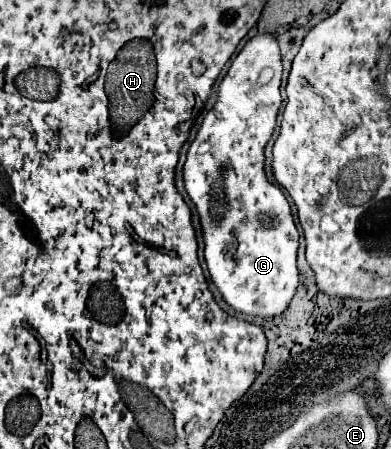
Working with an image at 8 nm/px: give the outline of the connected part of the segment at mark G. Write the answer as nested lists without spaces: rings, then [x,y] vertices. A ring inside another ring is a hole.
[[[263,34],[249,40],[243,50],[237,54],[233,64],[227,70],[227,76],[219,84],[215,106],[205,114],[203,124],[193,140],[187,162],[183,168],[185,188],[195,202],[203,232],[205,232],[205,262],[211,274],[213,284],[223,294],[225,302],[241,314],[247,316],[279,316],[291,302],[295,288],[299,284],[299,272],[295,266],[297,260],[297,246],[299,246],[299,232],[293,222],[291,206],[283,194],[283,190],[271,184],[265,176],[265,146],[275,130],[277,114],[281,106],[281,54],[275,36]],[[223,182],[223,194],[227,212],[221,218],[207,214],[209,198],[213,196],[213,184]]]

